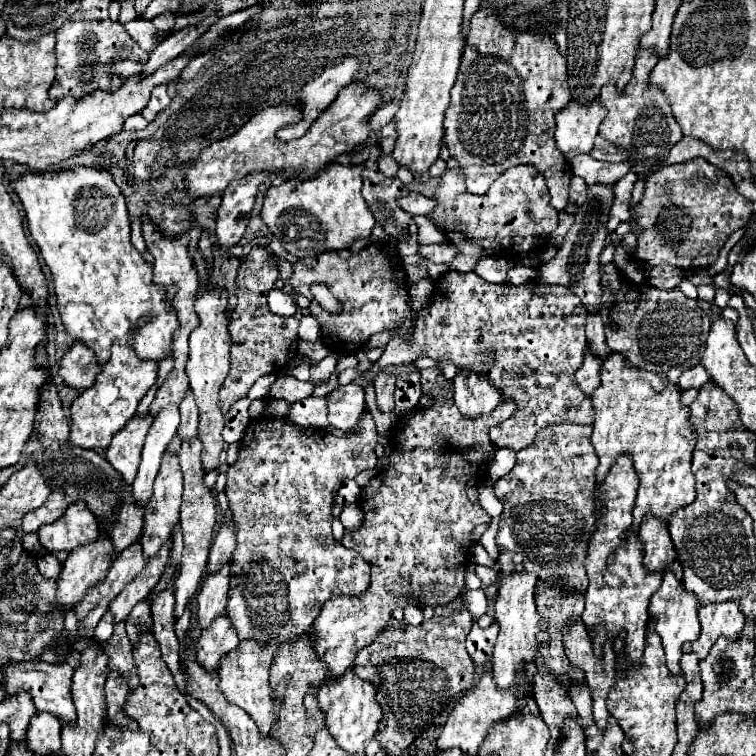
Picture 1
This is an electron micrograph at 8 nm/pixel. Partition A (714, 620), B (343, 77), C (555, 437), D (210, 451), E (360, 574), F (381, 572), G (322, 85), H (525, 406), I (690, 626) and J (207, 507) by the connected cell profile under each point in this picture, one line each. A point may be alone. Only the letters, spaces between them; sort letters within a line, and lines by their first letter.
A
B G
C
D
E
F
H
I
J

